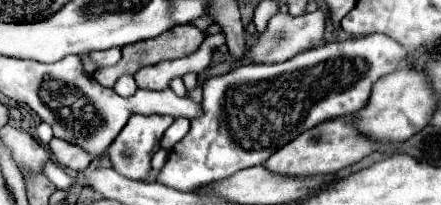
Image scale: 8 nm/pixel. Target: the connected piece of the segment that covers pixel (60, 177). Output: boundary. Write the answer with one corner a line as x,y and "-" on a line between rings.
48,161
44,167
42,167
42,171
40,171
44,177
48,177
54,185
56,185
56,189
68,189
68,187
72,187
74,183
78,183
78,179
72,179
62,167
58,167
56,163
52,163
52,161

